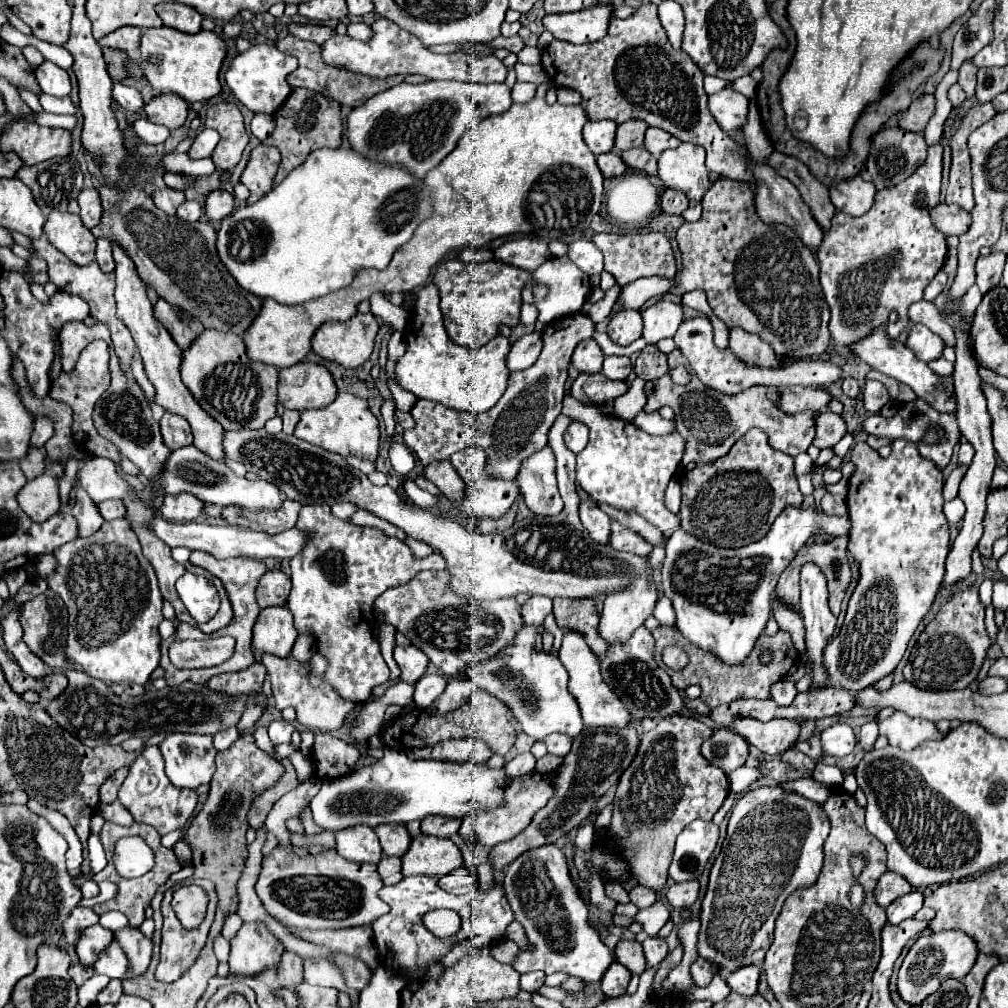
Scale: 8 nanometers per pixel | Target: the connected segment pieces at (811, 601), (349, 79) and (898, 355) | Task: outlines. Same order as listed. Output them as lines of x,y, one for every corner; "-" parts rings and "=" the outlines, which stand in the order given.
808,563
802,567
800,587
802,587
800,613
806,627
806,647
814,663
812,687
824,687
828,683
828,675
822,667
822,651
824,651
824,645
828,643
828,637
834,633
836,617
828,609
826,579
814,563
=
288,35
280,41
276,41
276,47
298,59
298,69
288,75
290,87
304,87
308,91
314,91
314,93
320,93
328,99
334,99
340,105
358,107
358,105
366,103
370,97
374,97
374,95
378,95
378,93
382,93
382,91
386,91
386,89
404,81
404,75
394,75
394,77
386,77
386,79
370,79
366,75
354,75
354,71
340,71
338,67
330,67
330,65
322,63
320,45
316,45
312,41
302,41
294,35
=
878,327
876,331
872,331
870,335
866,335
864,339
856,341
850,345
850,353
854,353
858,359
862,359
864,363
868,363
872,369
878,369
882,373
886,373
888,377
894,377
902,383
906,383
908,387
912,387
912,391
924,399
930,407
934,407
940,413
956,413
956,397
946,393
946,387
942,383
942,377
938,377
926,363
918,361
918,357
914,355
914,351
910,351
904,343
890,339
886,333
886,327

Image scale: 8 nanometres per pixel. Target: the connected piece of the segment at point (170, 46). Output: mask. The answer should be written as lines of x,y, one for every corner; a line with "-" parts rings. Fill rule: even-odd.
150,27
142,29
140,37
140,67
144,71
146,81
156,89
158,93
176,93
184,101
208,101
220,93
218,83
218,71
222,65
222,59
226,57
226,43
214,33
214,31
198,31
194,35
180,33
172,27
-
150,55
160,55
162,61
158,65
144,63

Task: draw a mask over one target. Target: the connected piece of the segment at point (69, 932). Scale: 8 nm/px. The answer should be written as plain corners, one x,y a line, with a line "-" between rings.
76,907
70,913
70,917
64,921
64,937
66,937
66,943
68,945
76,945
78,939
80,939
80,935
82,935
82,931
86,927
90,927
90,925
96,925
98,919
100,917
92,909
88,909
88,907

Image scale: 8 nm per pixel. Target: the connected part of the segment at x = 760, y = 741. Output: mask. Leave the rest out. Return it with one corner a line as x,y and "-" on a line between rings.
736,719
732,729
746,737
746,741
764,755
784,753
786,749
794,747
800,735
800,727
790,719
772,719
768,723
756,719

